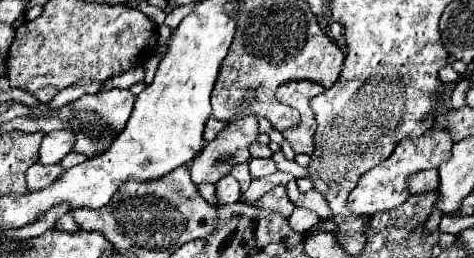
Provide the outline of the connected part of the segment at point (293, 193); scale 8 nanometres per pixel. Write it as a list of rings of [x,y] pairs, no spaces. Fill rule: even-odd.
[[[295,181],[287,185],[288,197],[290,201],[298,207],[303,207],[315,211],[322,220],[330,220],[333,216],[323,195],[313,189],[306,193],[300,192]]]

